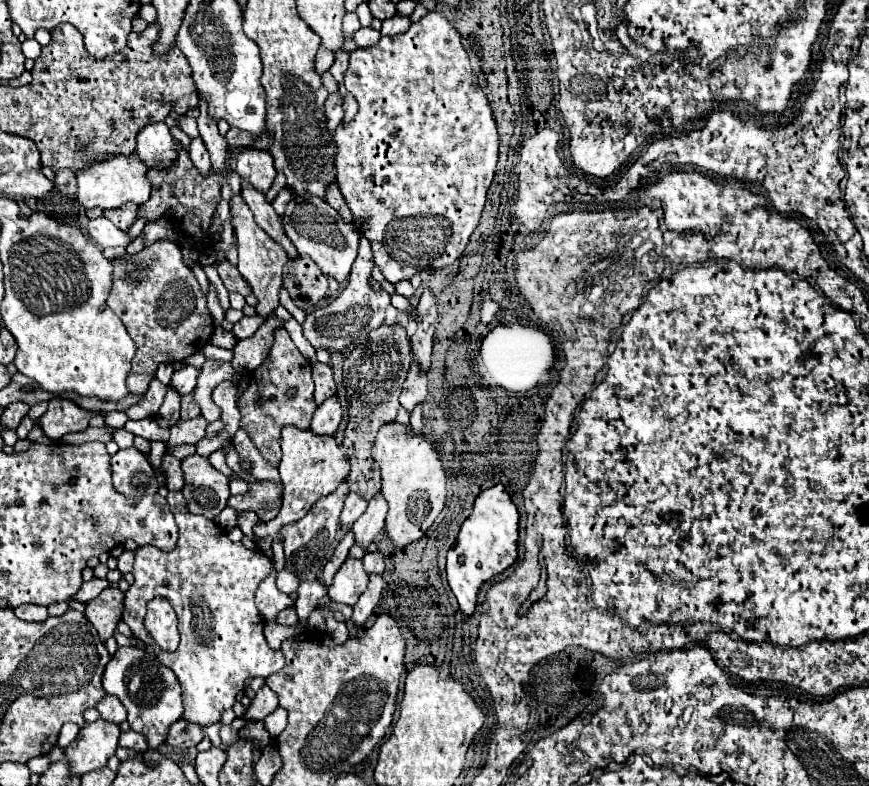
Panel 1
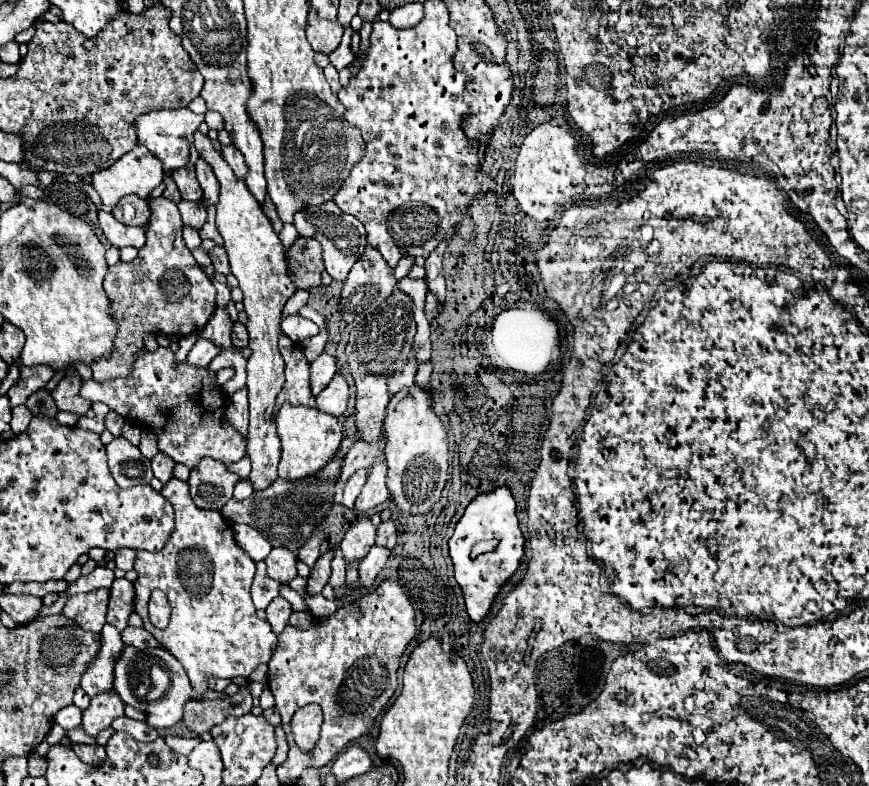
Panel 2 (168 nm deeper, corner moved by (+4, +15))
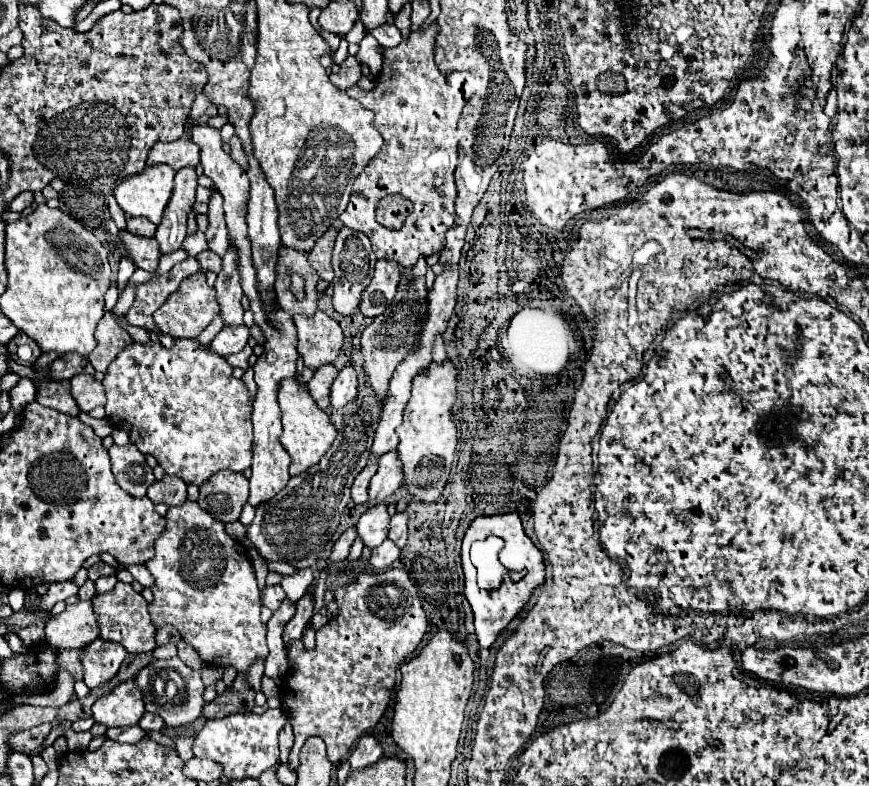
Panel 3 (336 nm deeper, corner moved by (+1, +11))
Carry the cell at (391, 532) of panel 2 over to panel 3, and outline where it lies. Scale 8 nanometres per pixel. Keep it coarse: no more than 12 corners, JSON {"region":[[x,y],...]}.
{"region":[[395,513],[389,539],[399,547],[407,541],[407,513]]}

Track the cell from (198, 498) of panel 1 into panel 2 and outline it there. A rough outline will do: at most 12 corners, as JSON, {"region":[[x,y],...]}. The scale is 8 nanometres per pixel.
{"region":[[204,457],[190,471],[196,507],[222,509],[240,477]]}

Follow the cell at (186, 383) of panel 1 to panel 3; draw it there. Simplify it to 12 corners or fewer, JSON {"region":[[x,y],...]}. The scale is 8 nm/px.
{"region":[[227,325],[211,341],[211,349],[227,357],[247,345],[247,325]]}

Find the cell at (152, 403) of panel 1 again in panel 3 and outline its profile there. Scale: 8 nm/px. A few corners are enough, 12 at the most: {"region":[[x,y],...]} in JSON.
{"region":[[195,339],[129,343],[107,417],[189,485],[251,467],[255,397]]}

